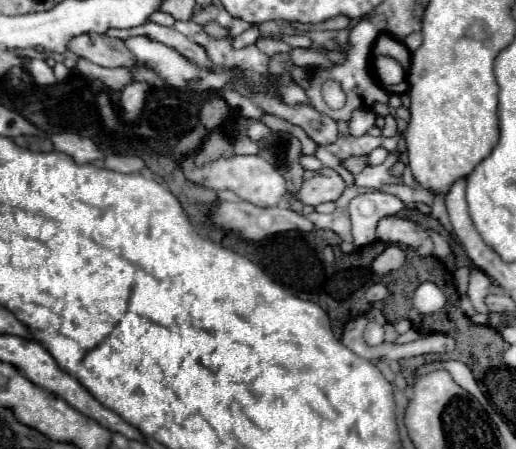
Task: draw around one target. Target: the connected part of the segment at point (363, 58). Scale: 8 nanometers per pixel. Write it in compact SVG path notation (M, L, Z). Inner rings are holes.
M369 16L369 18L363 18L363 20L351 30L351 36L349 36L351 48L347 50L347 60L345 60L343 64L335 66L333 70L317 68L317 70L311 72L311 86L307 88L307 96L311 98L313 108L317 108L319 112L327 114L327 116L333 118L333 120L345 120L345 122L347 122L353 110L357 110L357 108L371 108L373 102L387 102L387 100L389 100L389 94L377 84L377 80L375 80L373 74L371 74L371 54L373 54L373 46L375 46L377 38L379 38L383 32L385 32L385 20L383 20L383 16ZM327 80L339 82L341 88L343 88L343 92L345 92L345 96L347 96L345 106L339 108L339 110L331 110L331 108L325 104L323 96L321 96L321 86L323 86L323 82L327 82Z

